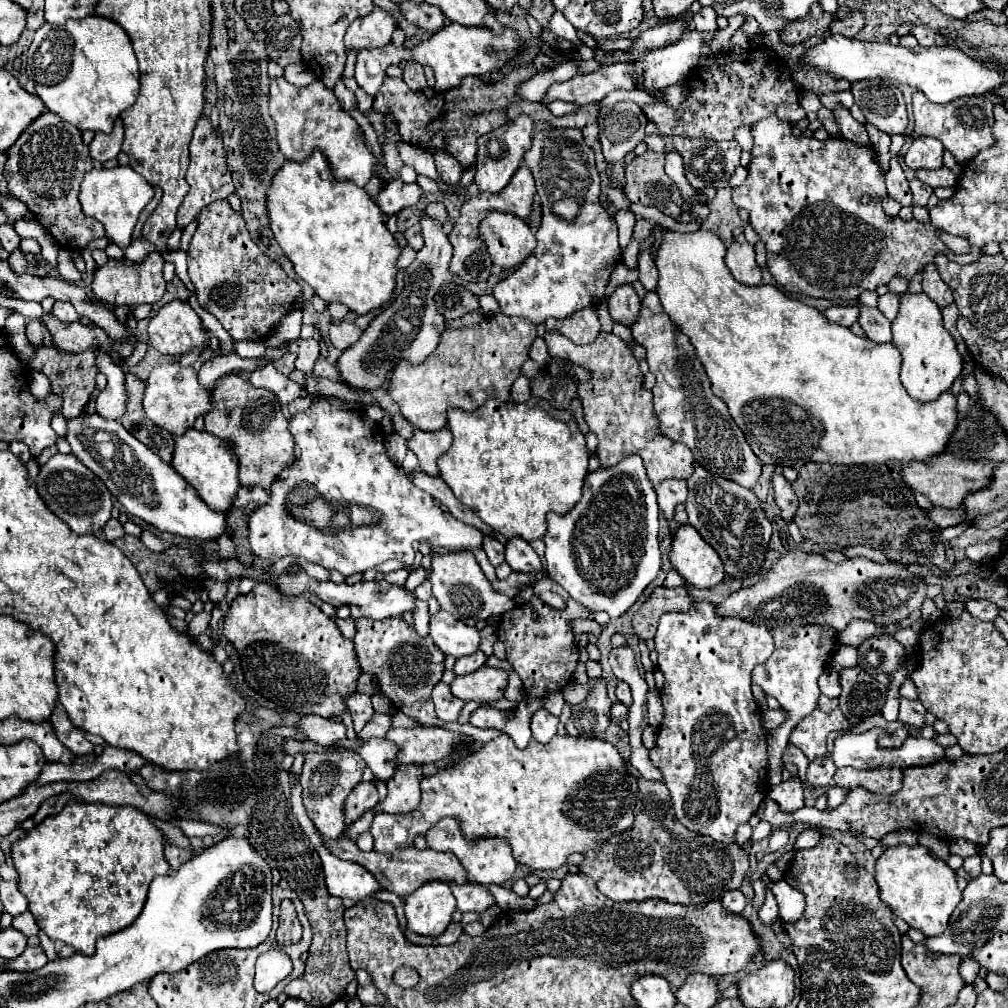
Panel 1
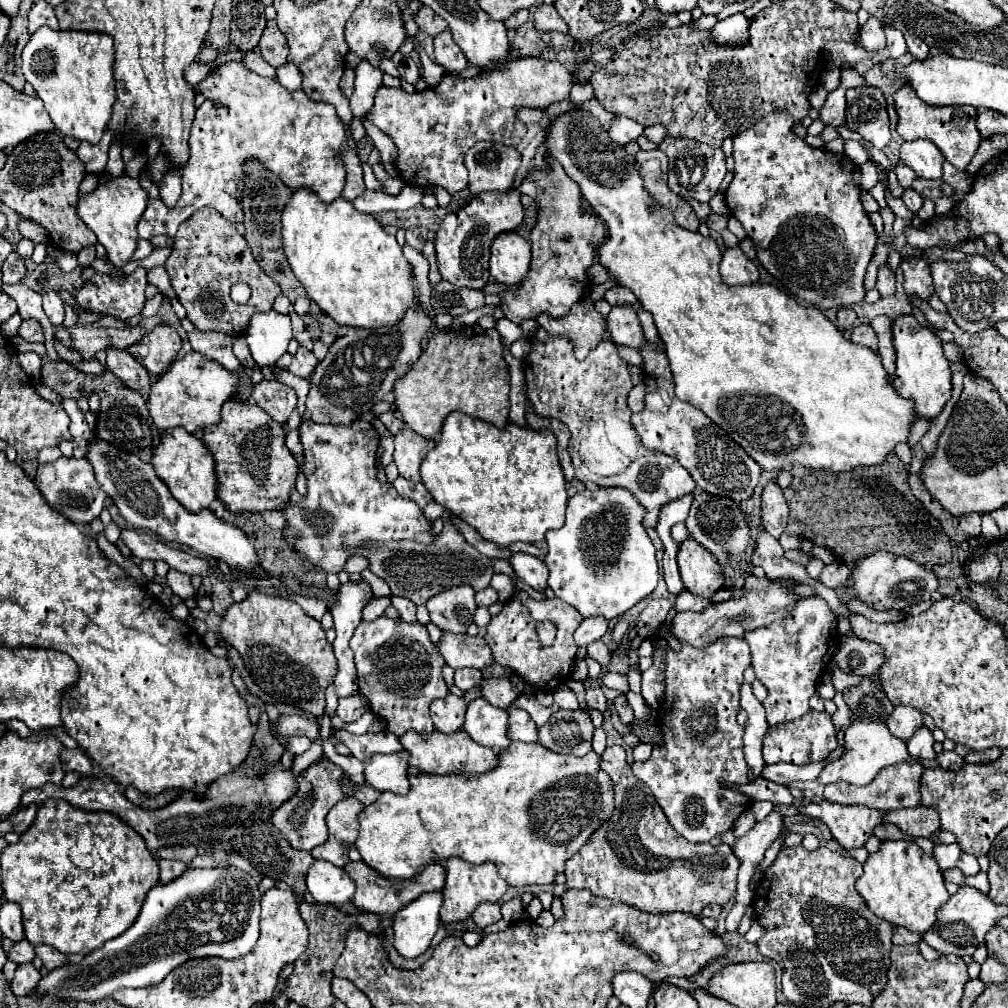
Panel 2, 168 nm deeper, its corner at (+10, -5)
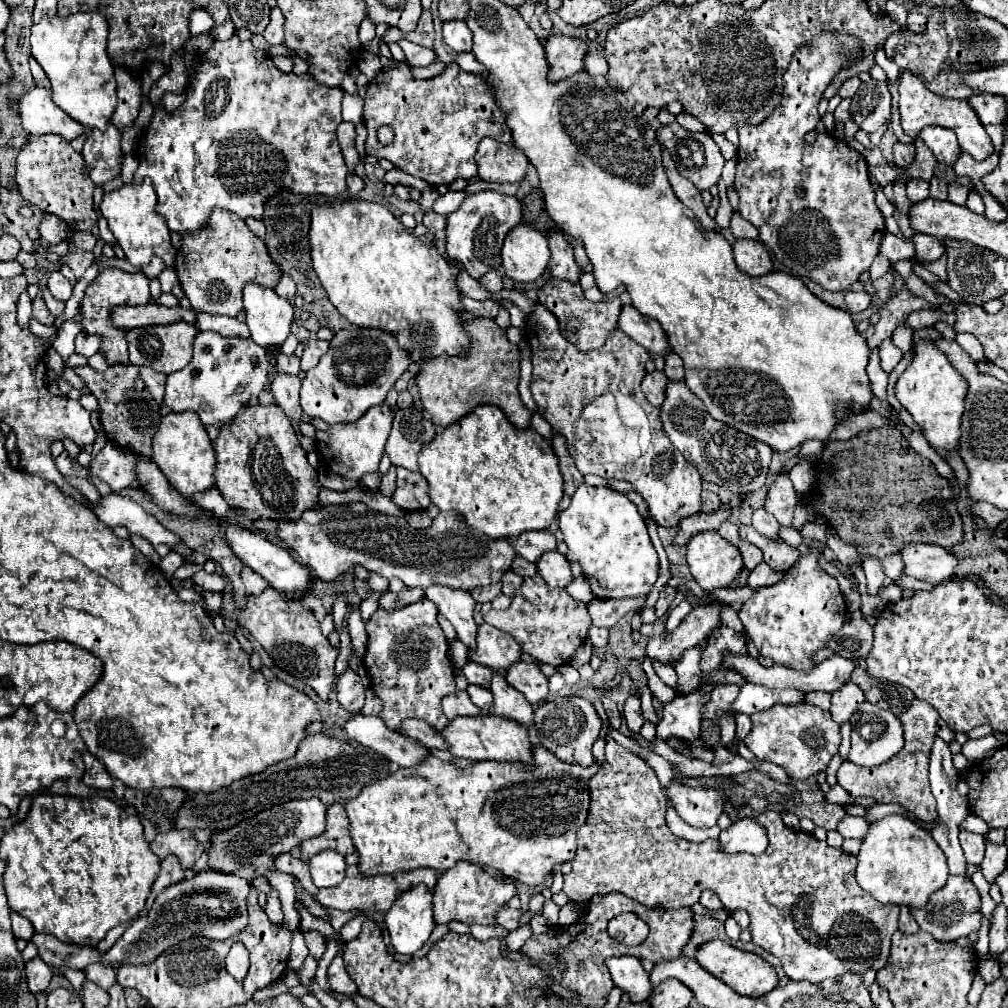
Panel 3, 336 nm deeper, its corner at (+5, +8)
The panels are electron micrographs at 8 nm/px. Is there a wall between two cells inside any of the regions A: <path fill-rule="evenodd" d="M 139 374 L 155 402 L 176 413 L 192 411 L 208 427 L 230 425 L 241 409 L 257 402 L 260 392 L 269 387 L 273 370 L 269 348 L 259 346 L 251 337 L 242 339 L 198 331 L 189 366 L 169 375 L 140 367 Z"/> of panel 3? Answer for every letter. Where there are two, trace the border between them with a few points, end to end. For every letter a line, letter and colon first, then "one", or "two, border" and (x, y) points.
A: two, border (167, 375), (164, 390), (163, 404)

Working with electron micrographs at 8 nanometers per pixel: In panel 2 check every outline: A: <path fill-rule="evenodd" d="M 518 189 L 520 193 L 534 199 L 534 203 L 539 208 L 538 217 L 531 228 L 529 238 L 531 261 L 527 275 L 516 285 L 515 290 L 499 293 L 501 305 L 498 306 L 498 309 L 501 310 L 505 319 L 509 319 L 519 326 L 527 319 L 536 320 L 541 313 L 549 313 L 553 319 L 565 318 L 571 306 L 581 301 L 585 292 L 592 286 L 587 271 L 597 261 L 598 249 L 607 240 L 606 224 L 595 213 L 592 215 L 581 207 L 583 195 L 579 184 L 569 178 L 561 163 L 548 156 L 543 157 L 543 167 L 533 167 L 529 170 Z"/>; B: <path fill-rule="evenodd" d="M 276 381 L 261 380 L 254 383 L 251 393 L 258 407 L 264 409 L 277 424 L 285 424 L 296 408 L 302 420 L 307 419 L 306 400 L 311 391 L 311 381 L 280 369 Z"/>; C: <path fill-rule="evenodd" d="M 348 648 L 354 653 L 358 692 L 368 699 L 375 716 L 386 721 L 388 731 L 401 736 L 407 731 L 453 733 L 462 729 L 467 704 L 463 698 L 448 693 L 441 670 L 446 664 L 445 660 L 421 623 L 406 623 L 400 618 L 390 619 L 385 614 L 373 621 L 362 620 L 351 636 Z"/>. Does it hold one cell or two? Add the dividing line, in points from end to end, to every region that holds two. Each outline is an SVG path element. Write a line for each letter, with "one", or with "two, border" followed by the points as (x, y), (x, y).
A: one
B: two, border (278, 380), (294, 390), (297, 402), (296, 407)
C: two, border (448, 694), (437, 697), (429, 705), (430, 719), (436, 730)

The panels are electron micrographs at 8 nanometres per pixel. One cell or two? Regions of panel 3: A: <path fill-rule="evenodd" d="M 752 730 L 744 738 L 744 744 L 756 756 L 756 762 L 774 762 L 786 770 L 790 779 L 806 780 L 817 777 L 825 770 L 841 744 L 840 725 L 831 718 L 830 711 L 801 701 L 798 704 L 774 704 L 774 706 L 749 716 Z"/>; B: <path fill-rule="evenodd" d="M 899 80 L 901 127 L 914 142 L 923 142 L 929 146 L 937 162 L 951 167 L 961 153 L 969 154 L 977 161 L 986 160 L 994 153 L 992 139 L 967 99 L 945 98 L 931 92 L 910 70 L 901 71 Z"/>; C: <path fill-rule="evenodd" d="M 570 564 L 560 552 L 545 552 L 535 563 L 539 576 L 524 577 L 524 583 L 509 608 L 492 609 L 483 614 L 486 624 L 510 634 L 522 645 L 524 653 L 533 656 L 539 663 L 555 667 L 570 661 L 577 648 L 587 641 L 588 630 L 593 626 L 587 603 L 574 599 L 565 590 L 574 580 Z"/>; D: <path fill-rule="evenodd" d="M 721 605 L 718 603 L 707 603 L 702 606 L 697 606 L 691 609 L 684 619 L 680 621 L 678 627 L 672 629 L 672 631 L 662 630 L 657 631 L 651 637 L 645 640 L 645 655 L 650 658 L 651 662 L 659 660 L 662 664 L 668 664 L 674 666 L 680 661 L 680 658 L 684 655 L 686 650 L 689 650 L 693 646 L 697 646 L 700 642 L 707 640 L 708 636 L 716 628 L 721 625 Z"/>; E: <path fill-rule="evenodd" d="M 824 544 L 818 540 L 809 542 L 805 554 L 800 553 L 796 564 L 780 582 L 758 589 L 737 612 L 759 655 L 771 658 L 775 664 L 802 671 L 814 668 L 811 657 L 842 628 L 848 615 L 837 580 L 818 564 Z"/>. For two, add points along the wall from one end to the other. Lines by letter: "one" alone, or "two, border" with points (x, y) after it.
A: one
B: two, border (918, 141), (918, 134), (926, 126), (942, 125), (949, 127), (953, 131), (963, 152)
C: two, border (538, 576), (549, 587), (565, 588)
D: one
E: one

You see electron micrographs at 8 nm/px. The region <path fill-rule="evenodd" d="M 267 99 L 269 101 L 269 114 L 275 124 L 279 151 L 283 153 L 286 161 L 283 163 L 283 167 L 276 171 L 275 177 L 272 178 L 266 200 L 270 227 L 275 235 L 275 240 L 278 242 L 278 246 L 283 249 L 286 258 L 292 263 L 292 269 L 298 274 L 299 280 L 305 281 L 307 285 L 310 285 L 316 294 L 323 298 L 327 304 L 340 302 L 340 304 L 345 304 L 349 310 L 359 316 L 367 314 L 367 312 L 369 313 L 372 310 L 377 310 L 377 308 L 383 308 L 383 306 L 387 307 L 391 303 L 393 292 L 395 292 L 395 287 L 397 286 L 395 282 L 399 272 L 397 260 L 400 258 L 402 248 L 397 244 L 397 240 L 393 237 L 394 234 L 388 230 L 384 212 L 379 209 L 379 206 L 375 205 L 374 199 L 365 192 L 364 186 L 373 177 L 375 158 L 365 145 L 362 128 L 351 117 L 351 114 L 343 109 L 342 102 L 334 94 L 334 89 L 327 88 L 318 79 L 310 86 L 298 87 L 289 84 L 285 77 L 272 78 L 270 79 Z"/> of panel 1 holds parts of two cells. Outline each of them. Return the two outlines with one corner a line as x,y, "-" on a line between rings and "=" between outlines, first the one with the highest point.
285,77
272,78
270,79
267,99
269,101
269,114
275,124
279,151
283,153
285,161
304,161
304,159
311,157
312,152
319,150
330,163
331,172
339,182
354,182
357,186
364,187
373,177
375,158
365,145
364,132
357,121
351,117
351,114
343,109
342,102
334,94
334,89
327,88
318,79
310,86
298,87
289,84
=
319,150
312,152
311,157
304,161
283,163
268,190
266,203
270,227
299,280
310,285
327,304
340,302
361,316
391,303
397,286
397,260
402,248
388,230
384,212
375,205
364,187
354,182
339,182
329,164

